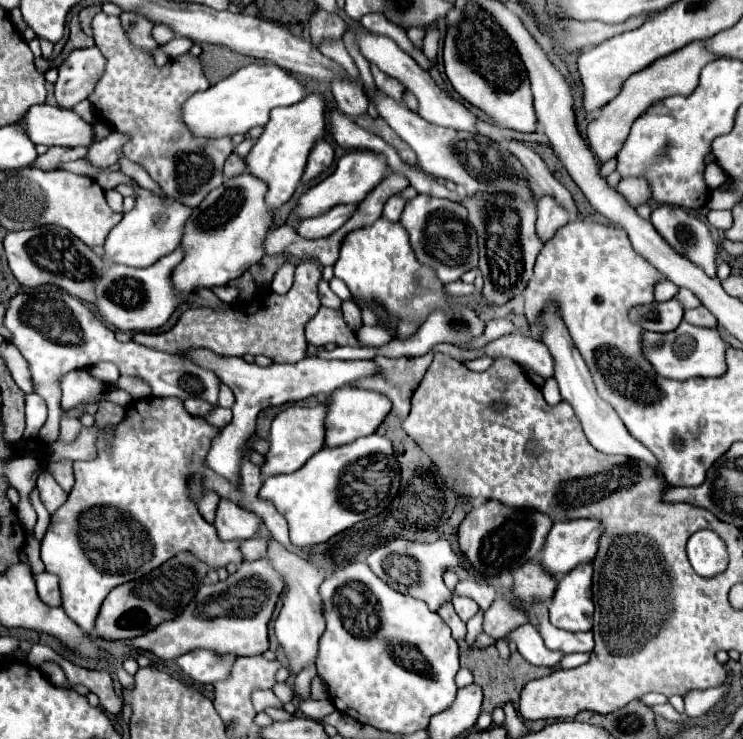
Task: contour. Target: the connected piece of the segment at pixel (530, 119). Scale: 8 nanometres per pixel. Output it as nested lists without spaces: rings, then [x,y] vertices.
[[[468,2],[464,8],[452,8],[446,14],[444,68],[454,90],[486,112],[494,124],[518,132],[536,132],[538,120],[526,68],[500,24],[474,2]]]

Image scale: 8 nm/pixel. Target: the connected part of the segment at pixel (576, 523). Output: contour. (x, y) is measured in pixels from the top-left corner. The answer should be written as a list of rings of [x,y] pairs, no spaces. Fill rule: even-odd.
[[[596,518],[556,522],[540,552],[540,564],[554,578],[560,578],[582,564],[582,560],[594,560],[602,534],[604,526]]]

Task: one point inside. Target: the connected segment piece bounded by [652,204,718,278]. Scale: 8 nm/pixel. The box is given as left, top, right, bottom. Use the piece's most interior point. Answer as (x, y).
(688, 235)

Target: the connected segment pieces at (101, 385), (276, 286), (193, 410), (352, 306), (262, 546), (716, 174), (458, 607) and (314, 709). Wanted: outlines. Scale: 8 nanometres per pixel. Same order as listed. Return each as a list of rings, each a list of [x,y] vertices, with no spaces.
[[[74,370],[62,378],[62,408],[65,411],[82,402],[98,402],[106,392],[106,382],[90,376],[86,370]]]
[[[286,262],[286,264],[282,264],[280,268],[278,268],[278,272],[274,274],[274,280],[272,280],[272,284],[270,284],[270,288],[276,292],[276,294],[286,294],[288,290],[290,290],[290,286],[292,286],[292,282],[294,282],[294,264],[290,264],[290,262]]]
[[[188,398],[184,402],[184,406],[186,406],[186,410],[190,414],[196,414],[196,416],[206,416],[206,414],[210,414],[214,410],[212,404],[208,404],[206,400],[200,400],[200,398]]]
[[[348,300],[342,304],[342,312],[344,312],[344,320],[346,324],[358,332],[362,328],[362,314],[360,314],[360,306],[354,300]]]
[[[250,538],[242,542],[242,554],[244,560],[260,560],[266,558],[266,546],[268,546],[268,538]]]
[[[710,162],[710,164],[706,166],[704,180],[706,180],[706,184],[724,184],[724,182],[726,182],[726,174],[724,174],[722,170],[718,170],[716,162]]]
[[[454,596],[452,598],[452,604],[454,604],[454,610],[456,614],[462,618],[462,620],[470,620],[476,612],[478,612],[478,604],[472,600],[472,598],[466,598],[466,596]]]
[[[326,699],[326,700],[306,700],[304,701],[306,702],[312,702],[310,704],[310,717],[312,719],[315,720],[321,720],[323,719],[325,716],[331,714],[332,712],[334,712],[334,710],[336,710],[333,702],[330,699]]]

